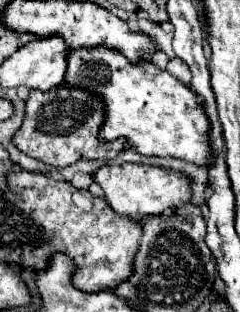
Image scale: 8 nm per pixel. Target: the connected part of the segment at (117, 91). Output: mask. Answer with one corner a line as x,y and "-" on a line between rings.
81,47
69,49
67,53
67,87
79,87
95,93
105,103
103,125
99,127
101,141
113,141
117,137
125,137
131,147
141,155
159,155
159,157
179,157
197,165
209,165
211,147
209,147
209,121
203,113
201,99
171,73
159,69
147,59
139,59
131,63
123,53
107,47

